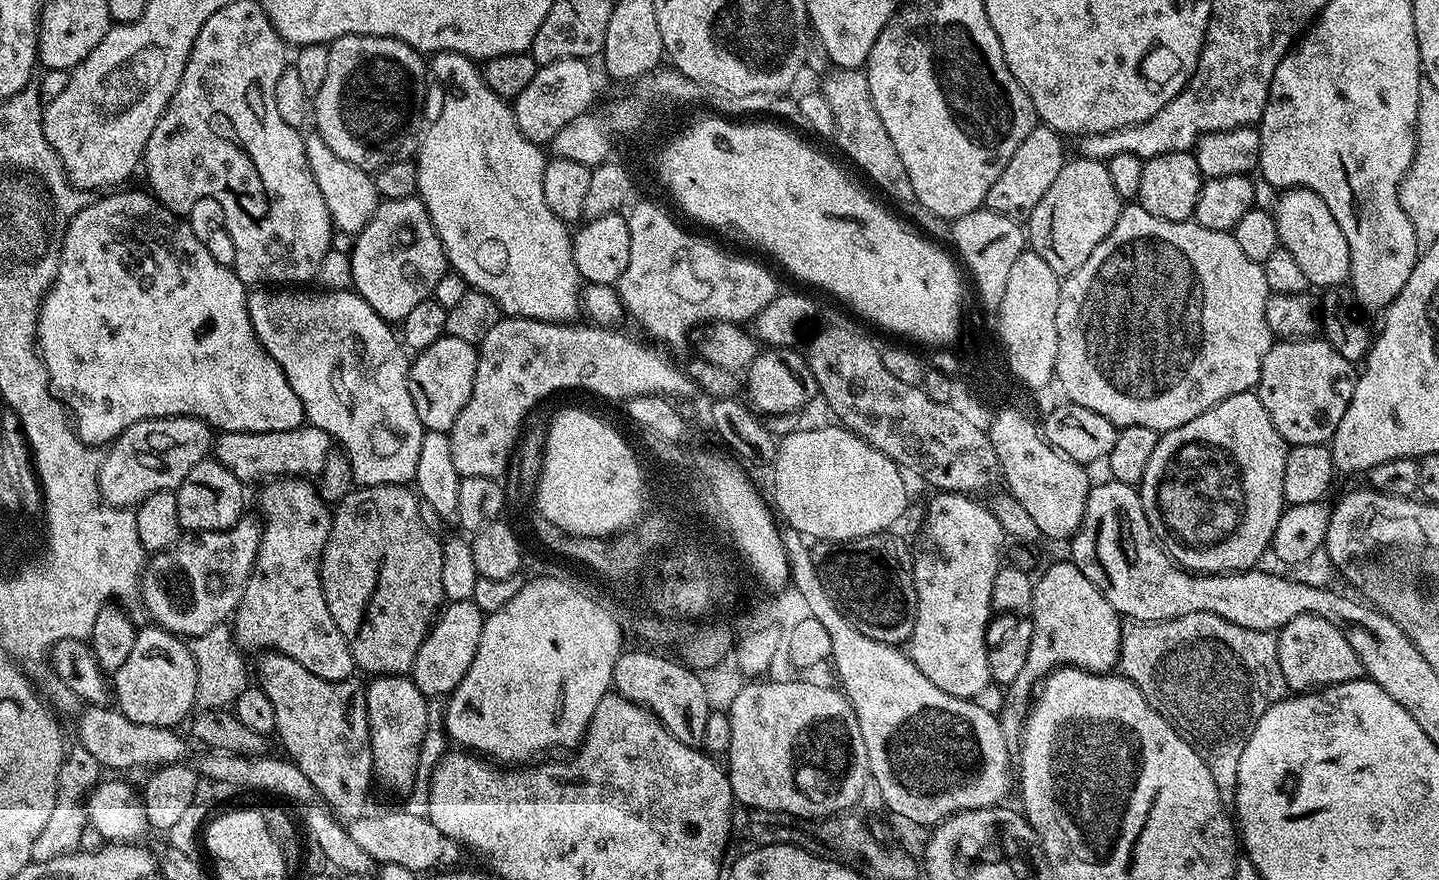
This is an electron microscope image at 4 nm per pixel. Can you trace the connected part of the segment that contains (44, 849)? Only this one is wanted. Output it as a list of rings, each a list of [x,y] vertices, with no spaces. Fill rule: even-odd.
[[[82,746],[69,747],[67,749],[64,765],[58,778],[58,794],[54,802],[54,811],[50,814],[50,819],[46,822],[46,830],[38,834],[38,842],[34,842],[33,860],[49,860],[65,856],[77,851],[84,840],[84,828],[89,827],[87,799],[89,792],[101,783],[102,769],[98,758],[90,754]]]

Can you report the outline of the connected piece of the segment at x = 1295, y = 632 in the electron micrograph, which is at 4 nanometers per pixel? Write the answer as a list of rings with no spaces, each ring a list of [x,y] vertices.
[[[1302,614],[1294,618],[1286,627],[1279,629],[1276,649],[1282,678],[1293,693],[1301,694],[1361,679],[1360,659],[1358,654],[1354,654],[1354,646],[1346,642],[1346,634],[1342,634],[1334,622],[1326,622],[1326,618],[1321,616]]]

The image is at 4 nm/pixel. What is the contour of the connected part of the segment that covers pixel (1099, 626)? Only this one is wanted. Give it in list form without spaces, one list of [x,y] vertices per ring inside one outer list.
[[[1064,558],[1057,564],[1052,564],[1034,583],[1034,606],[1032,607],[1032,637],[1030,638],[1030,654],[1026,654],[1026,662],[1014,678],[1012,684],[1007,685],[1004,693],[1004,708],[999,713],[1002,734],[1009,745],[1019,745],[1024,730],[1024,722],[1028,718],[1028,709],[1034,699],[1034,693],[1045,676],[1062,667],[1081,668],[1083,672],[1098,672],[1108,674],[1120,662],[1120,626],[1122,617],[1119,612],[1106,602],[1102,590],[1071,559]]]

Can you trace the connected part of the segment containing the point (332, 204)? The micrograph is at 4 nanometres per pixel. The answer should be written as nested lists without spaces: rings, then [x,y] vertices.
[[[318,134],[309,135],[305,139],[306,158],[310,162],[310,174],[314,174],[314,182],[318,182],[318,190],[322,190],[322,198],[326,198],[326,210],[330,210],[333,229],[351,234],[362,231],[374,218],[376,207],[382,198],[376,193],[376,181],[369,173],[358,166],[345,162],[326,146],[326,142]]]

